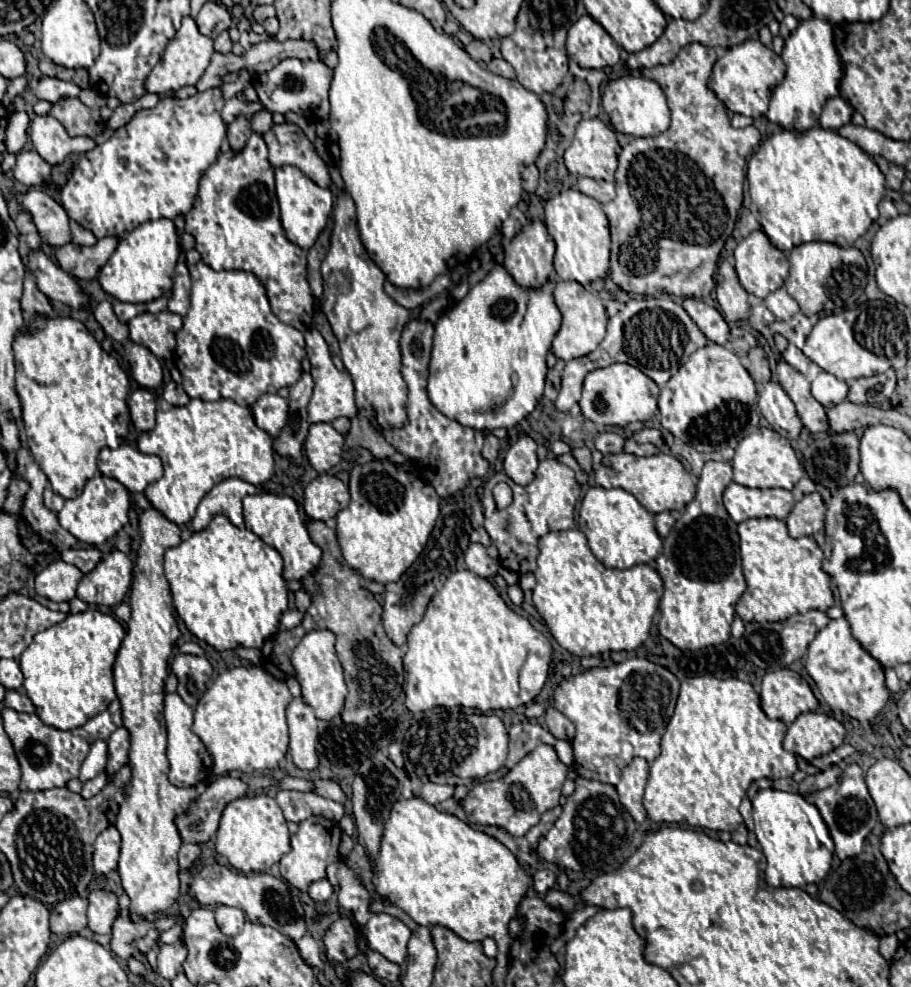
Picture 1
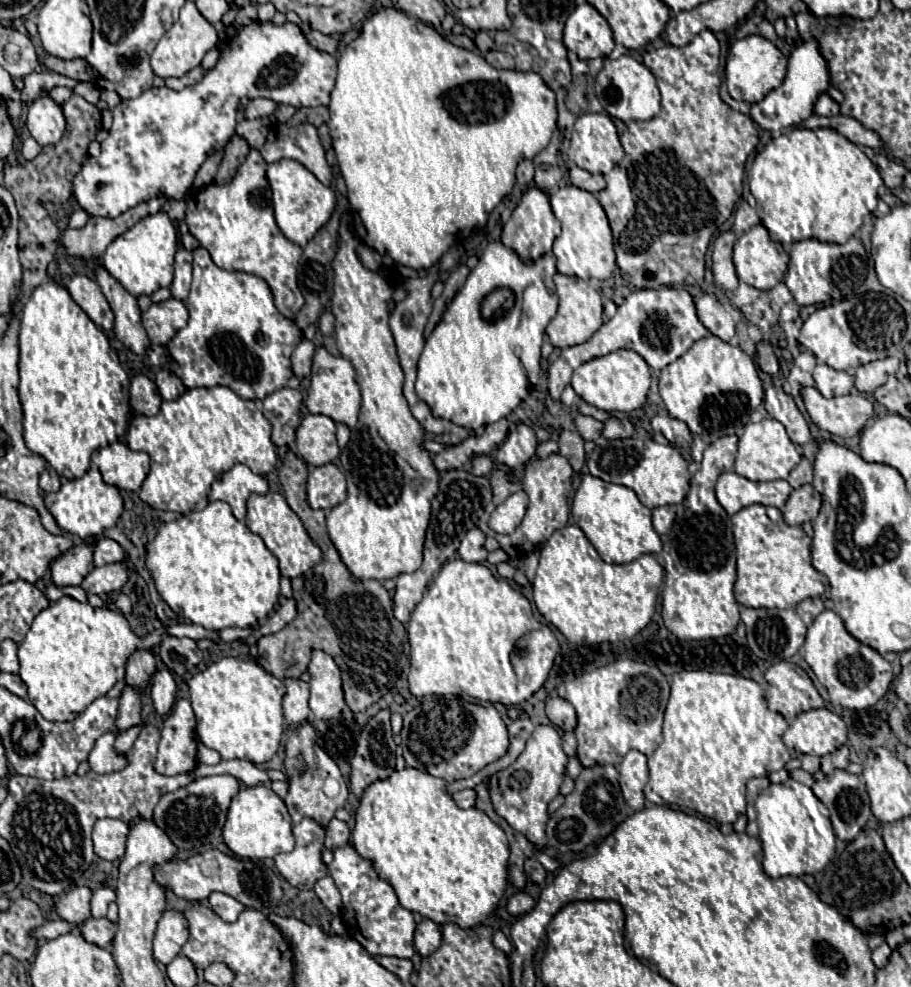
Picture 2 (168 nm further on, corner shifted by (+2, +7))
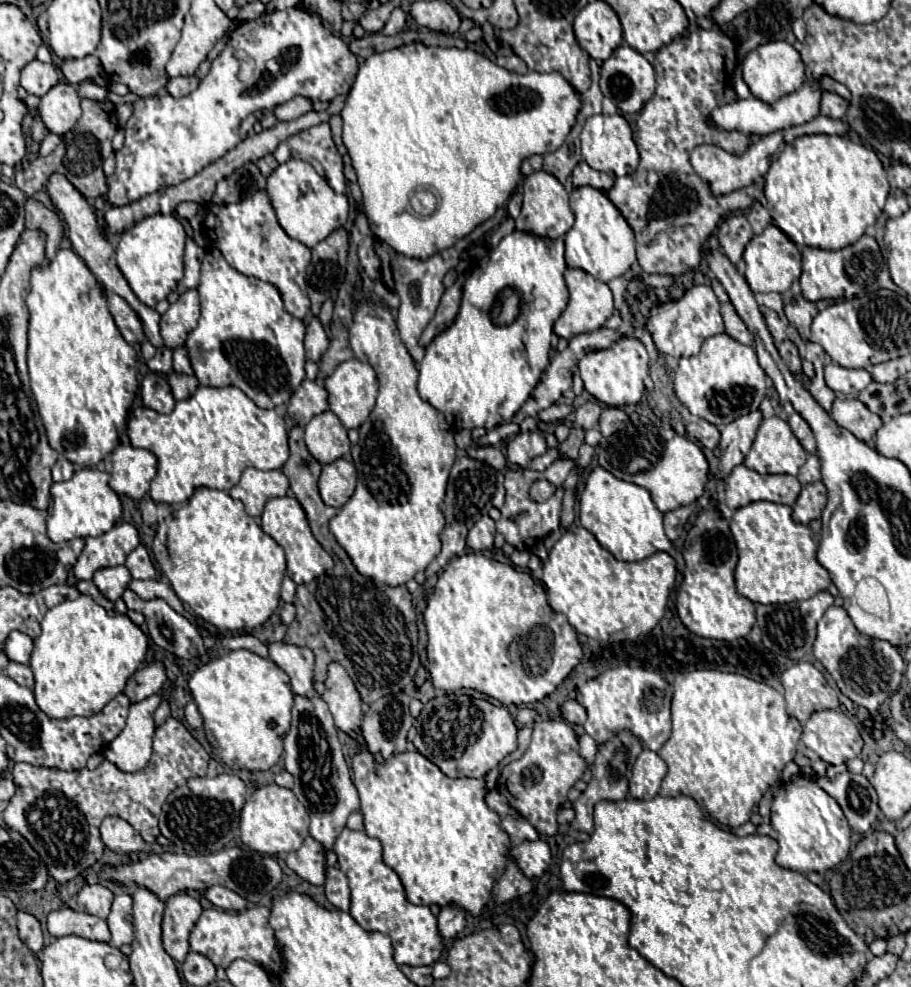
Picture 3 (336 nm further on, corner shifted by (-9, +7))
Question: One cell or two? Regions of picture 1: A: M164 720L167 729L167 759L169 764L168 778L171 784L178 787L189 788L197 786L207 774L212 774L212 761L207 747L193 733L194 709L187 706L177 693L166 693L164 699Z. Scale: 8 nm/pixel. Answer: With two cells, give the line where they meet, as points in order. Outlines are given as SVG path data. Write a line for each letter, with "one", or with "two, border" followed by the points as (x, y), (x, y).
A: one

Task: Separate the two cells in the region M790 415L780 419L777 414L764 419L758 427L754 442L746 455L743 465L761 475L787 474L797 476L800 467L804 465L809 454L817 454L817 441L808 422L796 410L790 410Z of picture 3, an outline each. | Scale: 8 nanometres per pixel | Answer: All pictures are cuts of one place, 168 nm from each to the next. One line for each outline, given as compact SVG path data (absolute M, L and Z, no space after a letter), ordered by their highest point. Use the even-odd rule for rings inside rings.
M790 410L789 412L790 415L785 415L785 419L792 433L796 435L798 441L802 444L802 448L809 454L817 454L817 441L812 428L810 428L808 422L796 410Z
M779 415L760 423L743 465L761 475L797 476L809 453L792 433L787 420Z

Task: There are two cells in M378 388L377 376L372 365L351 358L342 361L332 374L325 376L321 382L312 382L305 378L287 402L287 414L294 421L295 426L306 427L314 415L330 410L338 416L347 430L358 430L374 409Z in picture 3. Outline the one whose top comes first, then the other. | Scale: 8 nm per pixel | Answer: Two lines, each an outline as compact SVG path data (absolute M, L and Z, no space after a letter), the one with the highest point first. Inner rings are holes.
M351 358L342 361L332 372L322 379L327 395L328 410L335 413L346 429L359 429L368 420L378 394L378 380L370 363Z
M305 378L286 404L287 414L295 426L306 427L314 415L328 410L327 395L322 382Z

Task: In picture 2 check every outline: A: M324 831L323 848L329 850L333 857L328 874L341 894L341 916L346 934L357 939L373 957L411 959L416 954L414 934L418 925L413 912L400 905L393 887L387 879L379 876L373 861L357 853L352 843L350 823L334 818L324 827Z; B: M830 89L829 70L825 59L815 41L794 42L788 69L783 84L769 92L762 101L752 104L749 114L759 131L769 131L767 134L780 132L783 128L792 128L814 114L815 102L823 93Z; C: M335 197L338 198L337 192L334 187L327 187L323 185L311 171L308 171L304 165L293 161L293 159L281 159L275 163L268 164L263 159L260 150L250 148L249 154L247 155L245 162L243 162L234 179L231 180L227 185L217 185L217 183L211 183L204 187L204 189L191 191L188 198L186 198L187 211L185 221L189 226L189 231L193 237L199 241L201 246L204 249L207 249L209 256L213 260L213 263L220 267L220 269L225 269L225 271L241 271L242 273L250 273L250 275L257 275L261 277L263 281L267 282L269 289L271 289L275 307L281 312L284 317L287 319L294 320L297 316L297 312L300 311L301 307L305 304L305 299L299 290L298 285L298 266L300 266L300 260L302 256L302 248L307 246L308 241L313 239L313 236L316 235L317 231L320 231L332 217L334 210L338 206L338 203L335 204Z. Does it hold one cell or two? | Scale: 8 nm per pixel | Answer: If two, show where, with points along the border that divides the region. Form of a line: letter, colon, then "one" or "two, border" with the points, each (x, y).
A: one
B: one
C: two, border (268, 164), (265, 167), (265, 176), (271, 191), (272, 210), (276, 226), (301, 248)

